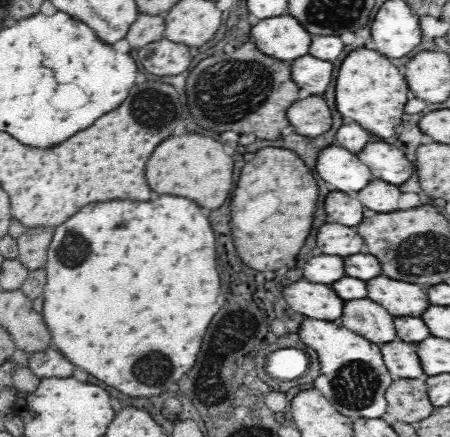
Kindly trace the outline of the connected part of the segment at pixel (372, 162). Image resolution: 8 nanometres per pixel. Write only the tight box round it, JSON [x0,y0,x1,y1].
[356,138,413,185]

